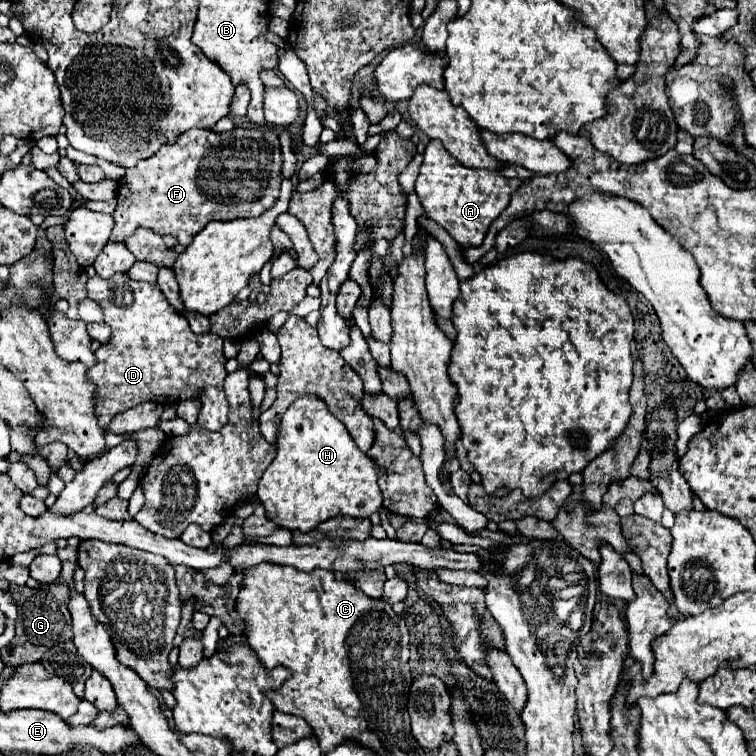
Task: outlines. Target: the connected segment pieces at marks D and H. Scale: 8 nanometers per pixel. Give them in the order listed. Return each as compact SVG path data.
M117 273L111 279L101 279L99 275L91 277L87 281L87 297L101 305L105 323L113 331L109 341L95 351L97 363L93 365L93 369L87 369L87 379L95 385L97 421L103 429L107 429L107 425L117 413L123 413L125 409L131 409L139 403L153 401L169 405L171 401L179 403L183 399L191 399L193 395L199 395L203 401L203 419L197 421L199 427L219 431L227 423L229 403L223 393L223 381L227 373L223 339L219 335L193 335L193 331L189 331L189 323L185 323L185 317L179 315L173 307L169 307L169 303L165 303L165 295L161 295L161 289L155 283L133 281L127 273Z
M303 395L281 419L277 455L259 479L257 497L273 523L307 533L329 517L369 517L379 511L383 503L377 485L379 475L381 467L367 453L361 453L345 425L325 407L325 401L317 395Z

